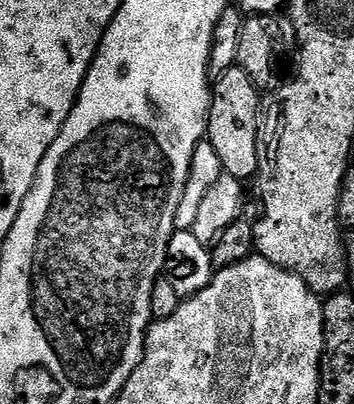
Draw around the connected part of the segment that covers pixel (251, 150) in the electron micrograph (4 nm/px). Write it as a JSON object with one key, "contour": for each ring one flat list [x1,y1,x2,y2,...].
{"contour":[[231,67,232,69,228,69,224,74,220,77,220,82,215,82,213,91,212,91,212,111,208,115,208,131,206,134,207,144,212,144,212,149,216,152,216,157,218,160,224,164,222,167,223,172,230,176,233,176,234,179,240,180,243,183,248,183,252,177,255,178,257,174,260,172,260,154,262,152,262,101,260,105,260,96,262,96,261,90,257,88,255,82,252,81,248,72,245,69,241,69,239,67]]}

